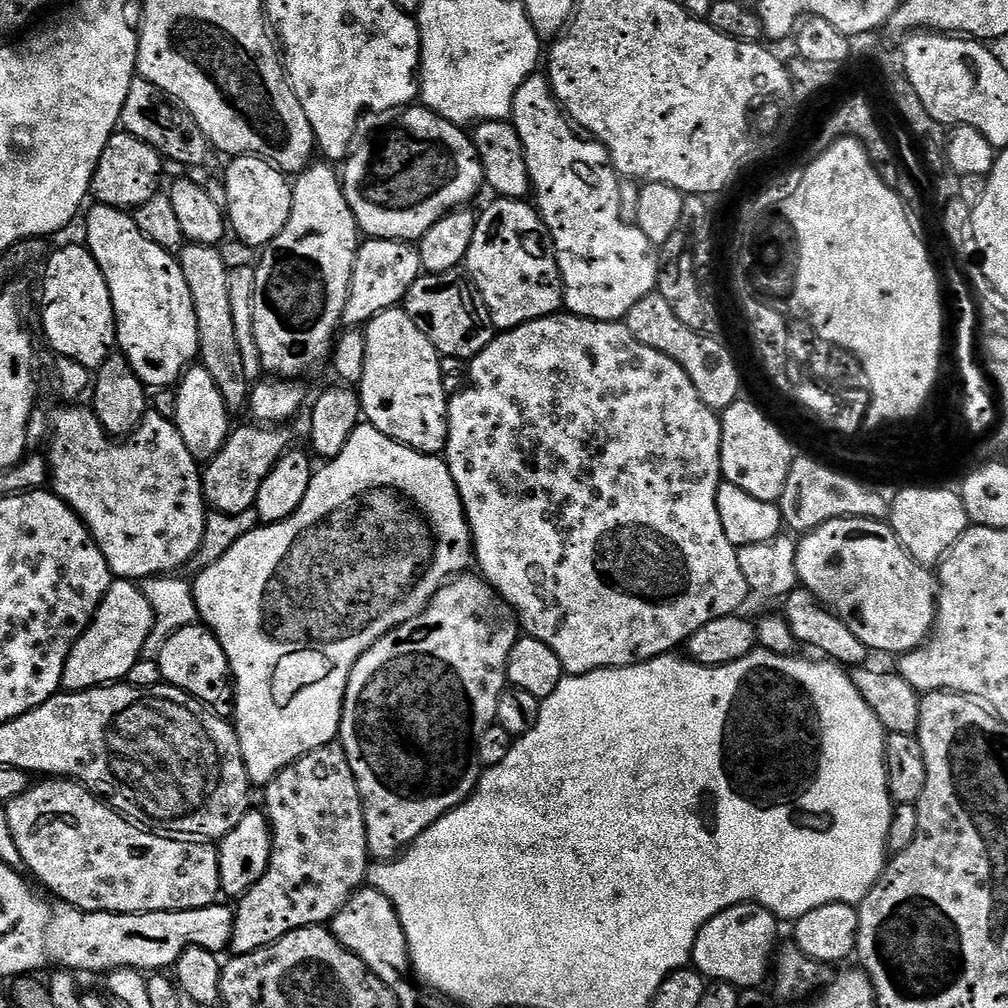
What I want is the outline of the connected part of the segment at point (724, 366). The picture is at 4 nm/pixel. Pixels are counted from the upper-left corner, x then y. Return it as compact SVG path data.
M659 290L630 306L626 323L630 334L634 334L638 342L654 346L654 350L666 354L666 358L674 358L674 362L686 370L690 382L694 382L694 390L698 390L698 398L702 398L702 402L706 402L712 412L723 414L732 403L741 399L742 369L733 349L729 345L727 348L726 345L719 344L716 336L704 336L690 330L690 326L686 326L686 322L680 321L678 314L670 310L670 302L662 298Z

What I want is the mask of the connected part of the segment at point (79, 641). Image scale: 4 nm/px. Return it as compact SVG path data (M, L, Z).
M113 579L87 630L80 633L66 658L60 679L63 691L85 692L123 681L134 662L142 659L142 646L146 646L151 629L152 612L148 609L143 587L131 580Z

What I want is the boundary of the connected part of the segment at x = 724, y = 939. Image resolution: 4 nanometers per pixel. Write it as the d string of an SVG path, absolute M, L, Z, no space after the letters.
M735 904L733 908L720 912L714 918L710 918L710 922L706 922L706 926L702 926L702 930L694 942L691 963L696 971L709 981L733 984L735 988L741 990L759 988L765 983L763 980L767 976L769 979L770 965L773 963L774 953L778 948L776 924L778 925L778 917L770 910L763 908L761 904Z

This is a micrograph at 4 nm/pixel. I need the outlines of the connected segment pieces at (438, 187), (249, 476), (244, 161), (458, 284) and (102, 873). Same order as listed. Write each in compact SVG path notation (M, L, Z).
M409 106L399 113L400 116L392 124L392 129L385 136L380 136L373 146L370 141L364 140L355 145L349 151L347 160L343 161L342 168L342 187L346 194L346 202L350 206L350 210L356 219L356 227L365 237L373 240L403 240L405 242L419 241L421 236L426 234L426 230L430 230L430 226L434 226L434 222L438 222L448 212L455 212L457 208L465 207L476 196L479 188L485 187L484 171L482 170L482 162L476 153L476 147L472 145L471 135L461 125L451 124L449 120L443 120L437 112L430 111L429 108L423 106Z
M247 423L241 428L233 427L222 450L218 450L218 454L203 465L204 503L213 512L242 514L255 508L258 490L266 474L270 474L270 470L274 470L285 452L289 451L287 427Z
M237 156L231 161L228 173L222 176L229 204L226 220L234 231L235 239L260 250L278 238L290 218L292 184L289 177L276 165L260 156Z
M467 271L420 275L405 294L402 307L414 326L430 338L441 357L471 362L494 339L492 314L480 299L480 293Z
M48 778L40 783L44 784L33 783L22 795L7 801L6 807L10 818L10 831L14 833L14 843L18 846L18 854L22 854L24 859L24 868L32 871L57 896L55 898L57 901L72 904L81 912L177 912L178 910L209 908L221 899L220 853L215 843L201 842L196 838L177 838L172 834L157 834L129 820L127 816L120 815L115 808L97 798L83 784L71 778Z

